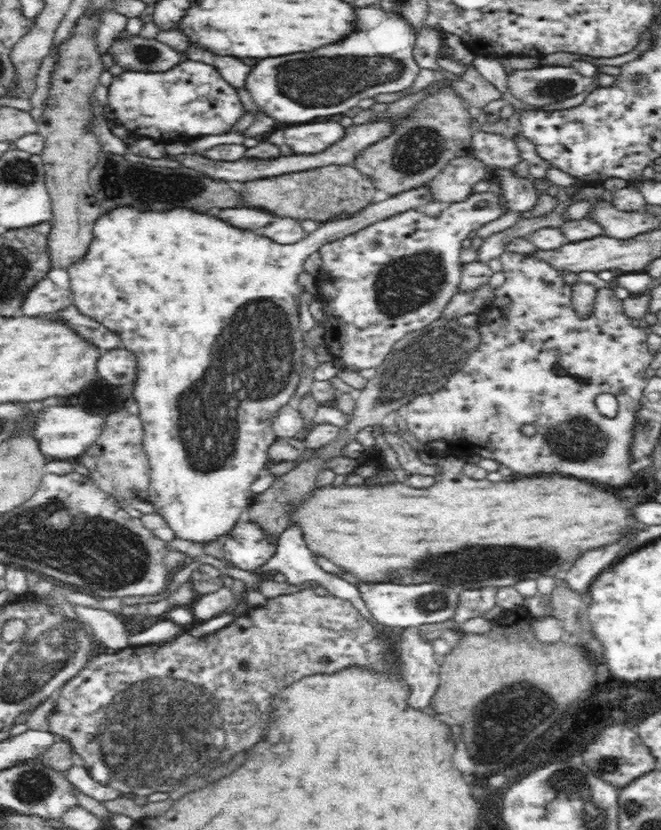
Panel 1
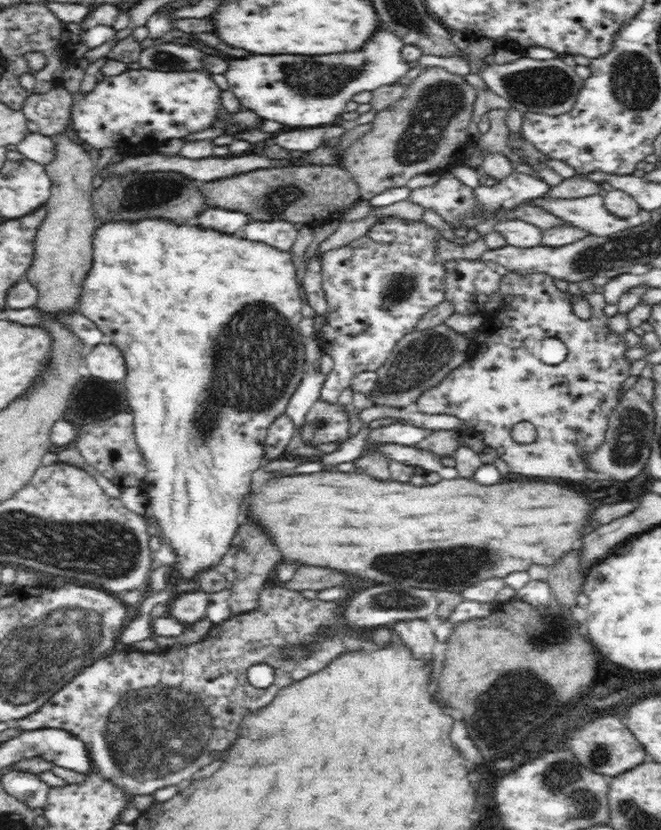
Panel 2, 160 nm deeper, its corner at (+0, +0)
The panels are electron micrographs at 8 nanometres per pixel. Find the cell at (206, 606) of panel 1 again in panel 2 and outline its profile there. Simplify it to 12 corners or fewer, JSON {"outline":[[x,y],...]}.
{"outline":[[196,591],[176,595],[170,616],[189,627],[206,617],[210,596]]}

